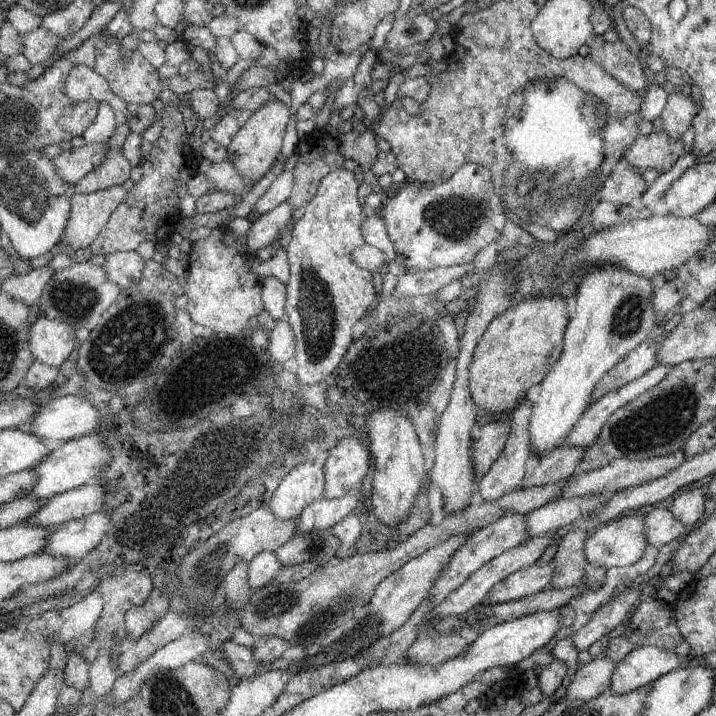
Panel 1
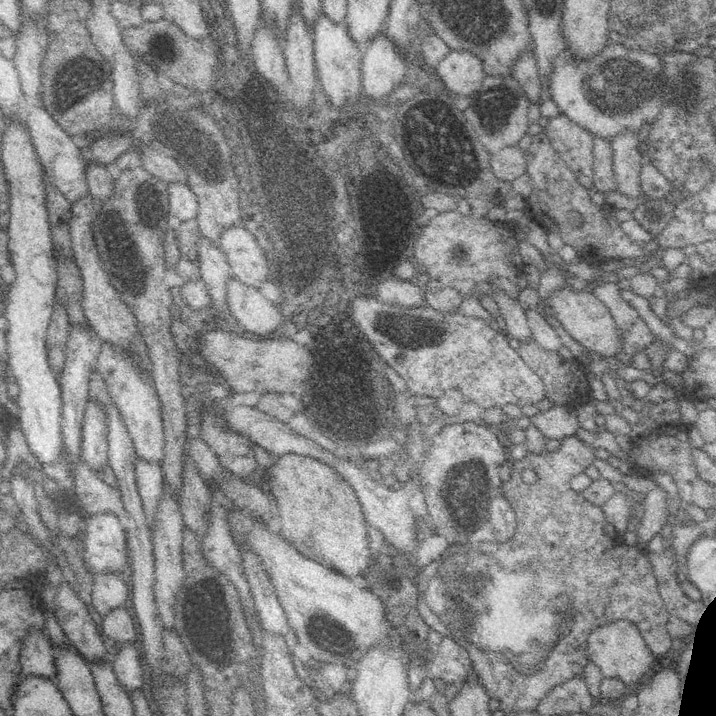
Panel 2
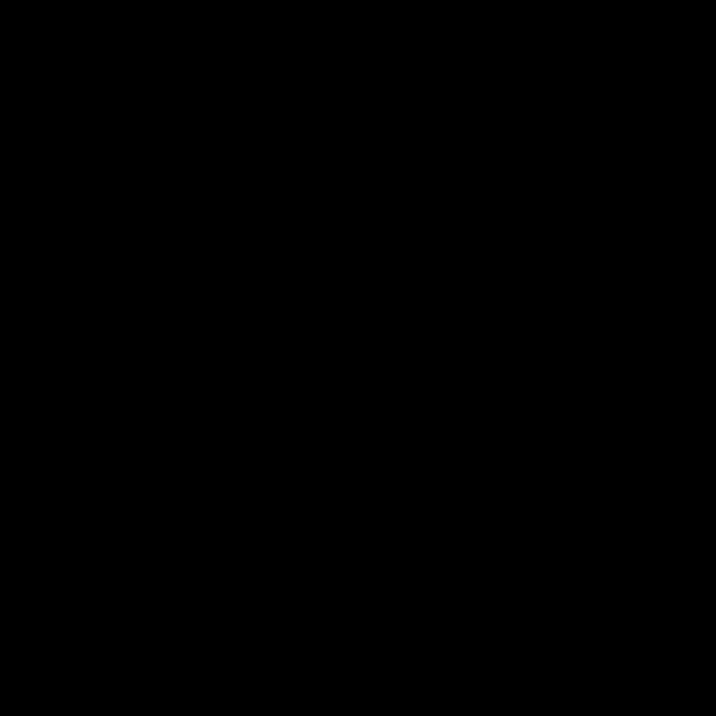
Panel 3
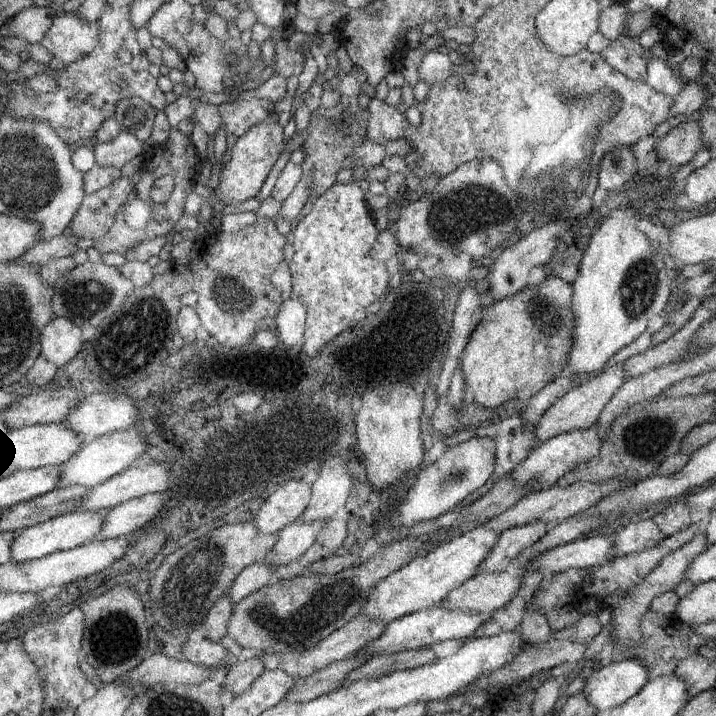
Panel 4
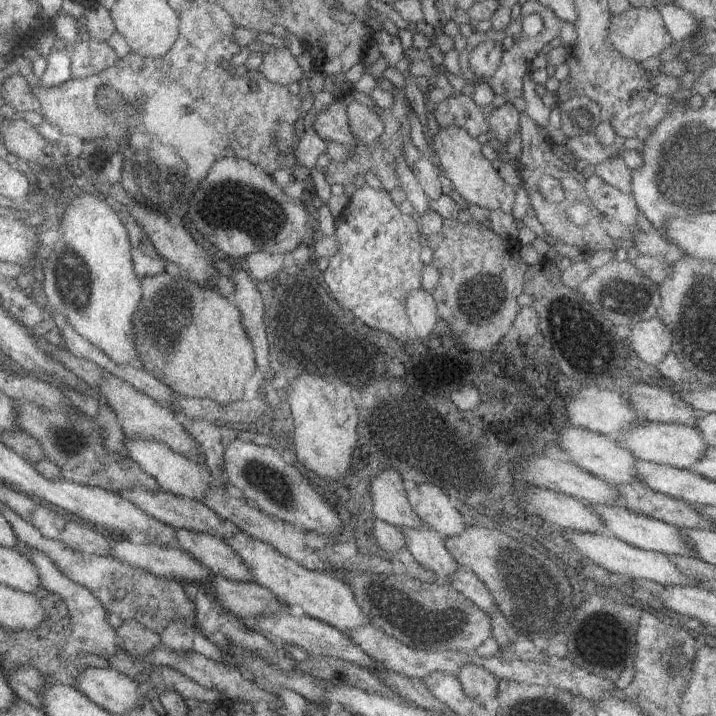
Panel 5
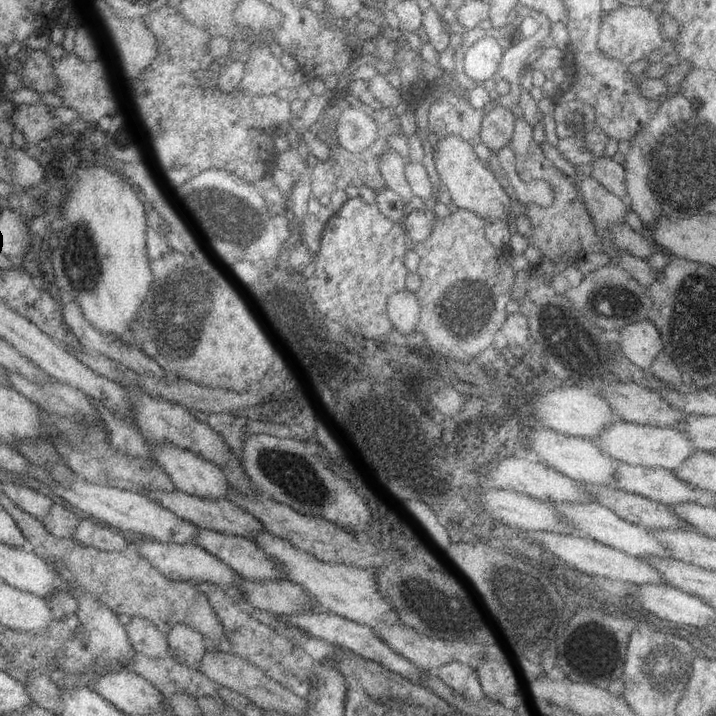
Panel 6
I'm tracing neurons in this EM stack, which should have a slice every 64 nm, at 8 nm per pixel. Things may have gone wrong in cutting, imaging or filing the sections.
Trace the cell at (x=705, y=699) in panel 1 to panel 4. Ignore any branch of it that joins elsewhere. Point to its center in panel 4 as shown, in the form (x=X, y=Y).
(x=646, y=715)

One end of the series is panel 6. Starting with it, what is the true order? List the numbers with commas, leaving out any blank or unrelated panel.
6, 5, 4, 2, 1

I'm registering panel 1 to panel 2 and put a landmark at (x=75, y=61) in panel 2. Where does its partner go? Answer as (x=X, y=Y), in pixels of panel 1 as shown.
(x=154, y=714)

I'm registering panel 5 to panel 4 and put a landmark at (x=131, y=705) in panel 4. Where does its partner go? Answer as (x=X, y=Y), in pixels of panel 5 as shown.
(x=584, y=705)

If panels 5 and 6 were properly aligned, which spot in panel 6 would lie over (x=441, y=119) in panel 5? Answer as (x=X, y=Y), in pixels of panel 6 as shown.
(x=436, y=122)

